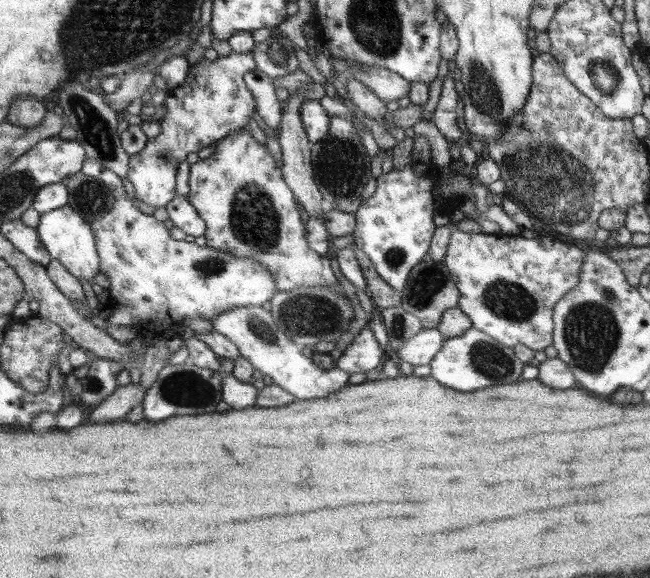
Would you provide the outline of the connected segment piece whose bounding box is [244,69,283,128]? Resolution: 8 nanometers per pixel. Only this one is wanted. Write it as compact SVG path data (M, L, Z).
M254 69L245 74L244 80L250 93L254 95L256 112L262 122L272 128L276 128L282 118L282 103L276 97L276 89L272 79L261 70Z

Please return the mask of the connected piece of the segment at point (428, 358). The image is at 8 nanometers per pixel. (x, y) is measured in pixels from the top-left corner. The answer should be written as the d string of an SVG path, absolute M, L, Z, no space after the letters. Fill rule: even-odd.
M437 328L420 329L420 332L407 340L397 348L396 356L412 364L412 366L424 366L430 364L436 353L442 348L445 339Z

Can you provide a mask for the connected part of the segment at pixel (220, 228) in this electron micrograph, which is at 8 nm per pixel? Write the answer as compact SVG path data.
M246 128L235 130L216 143L216 148L211 156L205 160L199 160L190 166L189 186L187 199L197 210L199 217L205 222L206 244L212 248L228 251L239 257L256 259L263 267L266 267L277 280L277 292L287 291L299 286L324 286L336 291L338 296L346 298L344 290L336 280L330 260L326 256L320 256L309 247L309 242L304 236L303 214L298 210L296 195L292 189L286 186L285 178L282 178L280 170L276 168L274 156L258 144Z

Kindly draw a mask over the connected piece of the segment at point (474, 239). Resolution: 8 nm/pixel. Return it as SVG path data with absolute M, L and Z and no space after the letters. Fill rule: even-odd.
M454 226L443 261L456 280L461 294L460 308L472 321L472 328L485 331L504 346L514 348L523 344L534 352L540 352L553 344L553 330L556 328L553 314L557 303L581 282L581 266L585 261L585 252L578 246L558 240L552 241L551 238L463 232Z

